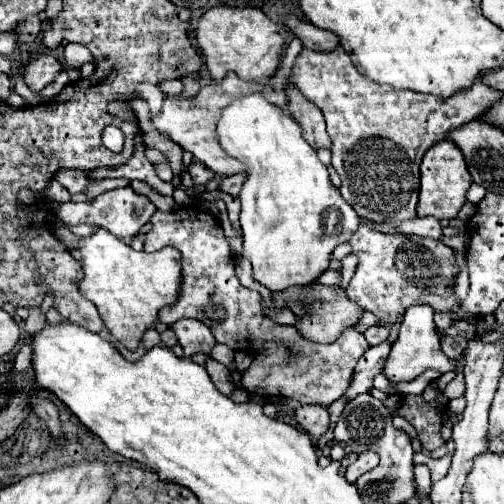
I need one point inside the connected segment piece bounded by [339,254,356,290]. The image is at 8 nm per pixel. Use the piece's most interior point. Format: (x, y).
(349, 262)

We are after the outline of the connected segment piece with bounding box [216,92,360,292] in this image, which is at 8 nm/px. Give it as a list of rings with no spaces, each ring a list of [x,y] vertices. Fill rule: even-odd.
[[[254,92],[234,100],[222,110],[216,124],[216,134],[222,150],[246,166],[246,180],[238,198],[242,204],[242,254],[252,262],[254,280],[272,292],[294,284],[314,282],[314,278],[318,278],[328,268],[334,246],[346,242],[358,228],[360,216],[342,200],[338,188],[334,188],[326,166],[318,160],[316,150],[304,140],[302,126],[282,108],[270,104],[264,98],[264,92]]]

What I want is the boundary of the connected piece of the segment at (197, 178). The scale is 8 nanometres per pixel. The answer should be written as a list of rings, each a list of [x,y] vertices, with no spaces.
[[[192,162],[188,166],[188,172],[190,172],[190,176],[192,176],[196,186],[204,186],[204,184],[208,184],[216,176],[210,168],[204,168],[204,164],[200,164],[200,162]]]

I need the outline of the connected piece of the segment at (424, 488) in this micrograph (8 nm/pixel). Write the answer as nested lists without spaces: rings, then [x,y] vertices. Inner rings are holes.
[[[416,464],[416,466],[414,466],[414,480],[416,480],[416,484],[418,484],[418,492],[430,494],[432,480],[430,480],[430,470],[428,470],[424,464]]]

